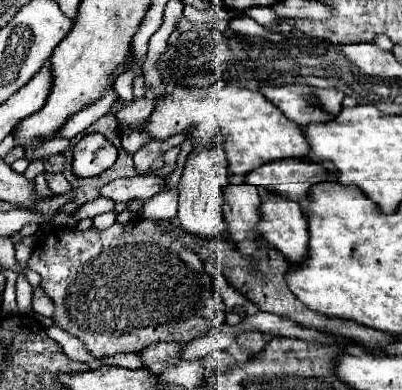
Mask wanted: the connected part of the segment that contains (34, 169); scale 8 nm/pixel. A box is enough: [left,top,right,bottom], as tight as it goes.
[24,159,44,183]

